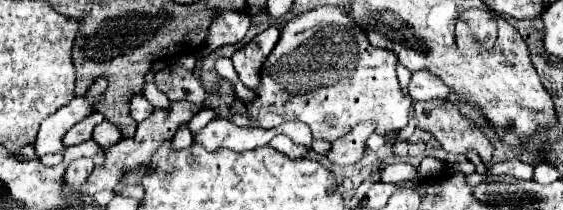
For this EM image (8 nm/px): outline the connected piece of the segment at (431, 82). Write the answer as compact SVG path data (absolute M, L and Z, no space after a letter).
M413 72L409 80L409 94L413 100L431 100L431 98L445 98L451 92L437 76L431 72Z

